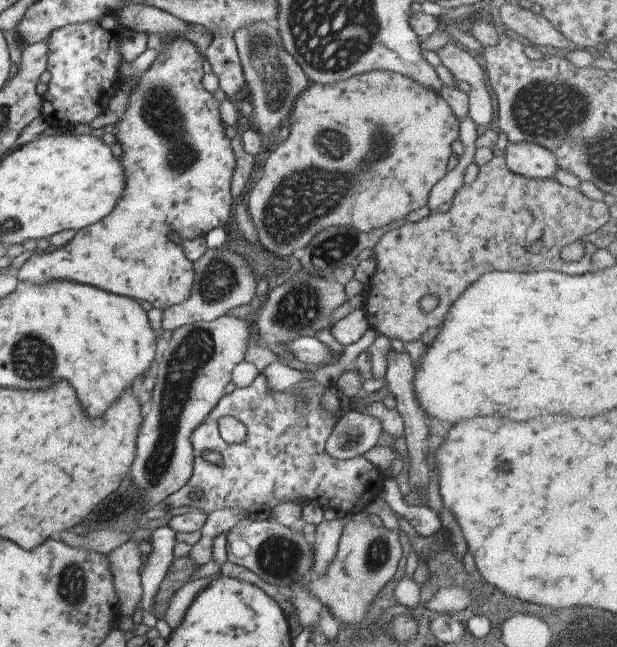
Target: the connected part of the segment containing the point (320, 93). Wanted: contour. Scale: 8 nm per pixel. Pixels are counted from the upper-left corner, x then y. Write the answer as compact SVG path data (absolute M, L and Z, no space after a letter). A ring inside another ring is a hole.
M373 70L373 72L365 72L365 74L357 74L353 78L347 78L345 82L332 83L309 83L294 100L292 109L286 120L289 125L289 132L286 140L279 143L273 152L269 154L265 164L263 164L263 172L260 172L261 178L255 182L255 186L247 196L247 216L251 220L254 230L257 234L257 242L269 252L280 256L290 256L297 253L300 248L307 246L307 243L320 231L329 226L337 226L337 224L349 224L355 226L357 231L369 232L385 225L391 224L394 220L403 219L409 213L421 208L428 201L428 194L433 185L445 176L447 168L447 160L452 153L452 142L455 142L459 136L460 120L453 111L450 111L448 104L443 100L440 94L433 92L427 87L422 87L419 83L414 83L409 77L391 71ZM381 122L383 122L383 132L387 136L391 136L391 152L387 152L387 156L383 160L371 160L371 150L373 150L373 138L377 134L381 134Z

